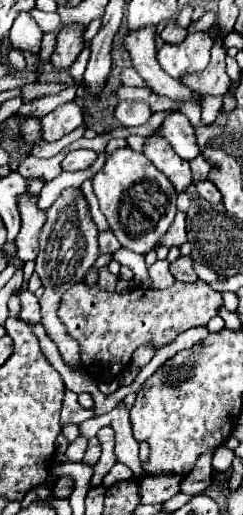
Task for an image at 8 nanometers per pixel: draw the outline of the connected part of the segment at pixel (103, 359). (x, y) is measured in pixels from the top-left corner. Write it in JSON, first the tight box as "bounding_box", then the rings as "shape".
{"bounding_box":[58,280,224,380],"shape":[[[176,280],[166,290],[132,288],[128,294],[106,292],[98,286],[88,288],[84,282],[64,292],[58,316],[68,328],[68,334],[80,344],[82,368],[96,380],[116,378],[124,372],[132,352],[152,342],[156,350],[174,342],[182,332],[194,326],[206,326],[210,318],[218,316],[224,304],[222,292],[216,292],[204,280],[180,282]]]}

